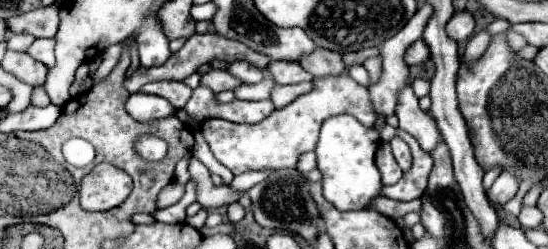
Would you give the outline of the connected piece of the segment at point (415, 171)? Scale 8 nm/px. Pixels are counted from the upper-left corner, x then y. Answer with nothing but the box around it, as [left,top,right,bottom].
[383,129,431,201]

